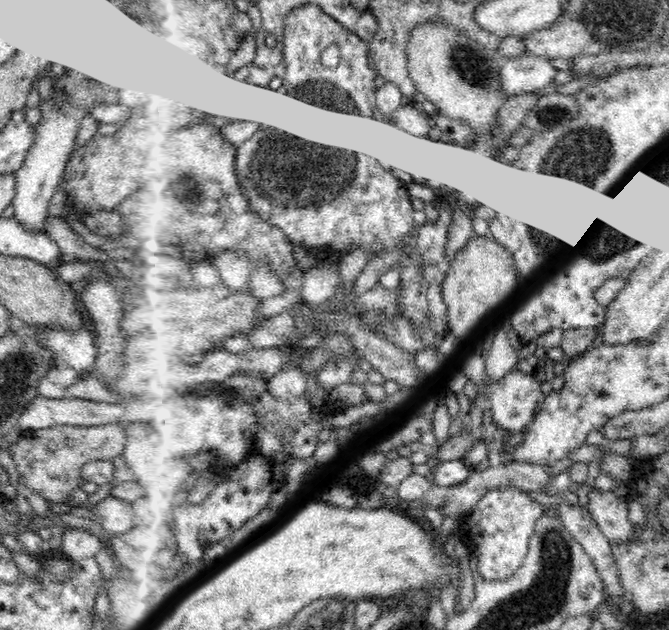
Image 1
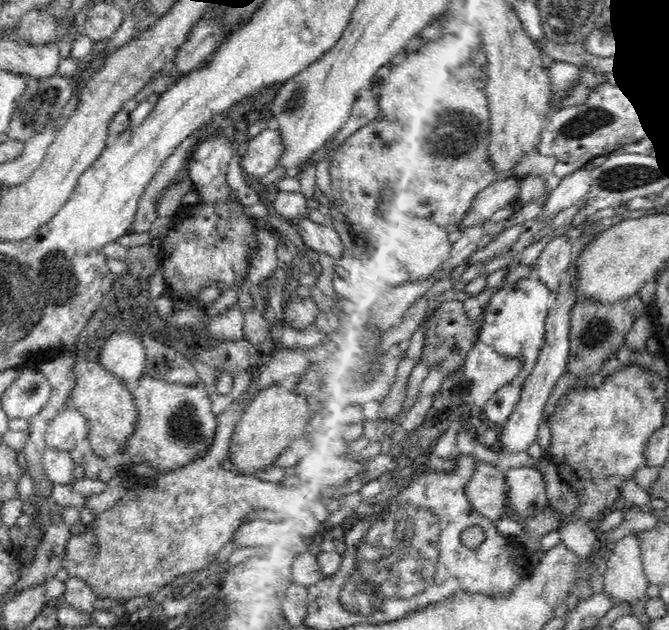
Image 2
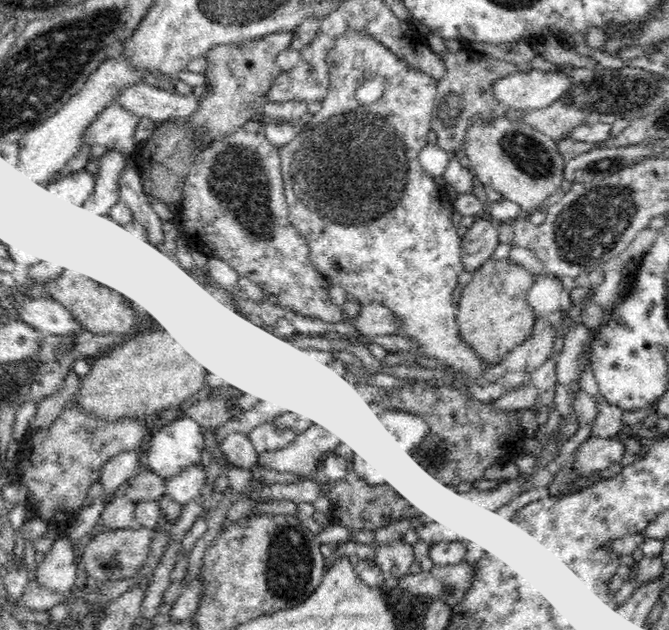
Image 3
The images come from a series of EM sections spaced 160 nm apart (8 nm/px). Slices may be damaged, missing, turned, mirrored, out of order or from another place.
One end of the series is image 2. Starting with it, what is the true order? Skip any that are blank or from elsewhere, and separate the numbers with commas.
2, 3, 1

